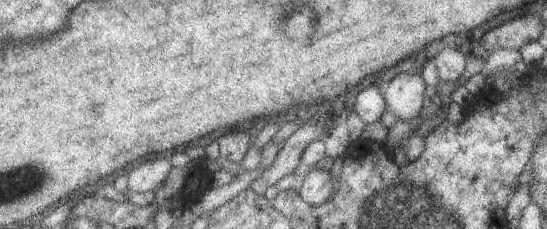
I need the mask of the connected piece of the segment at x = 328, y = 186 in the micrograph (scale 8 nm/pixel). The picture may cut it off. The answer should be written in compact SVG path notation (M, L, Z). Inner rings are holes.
M320 165L307 174L299 191L308 204L321 206L333 198L335 186L337 186L335 176L332 176L331 171L324 170Z

